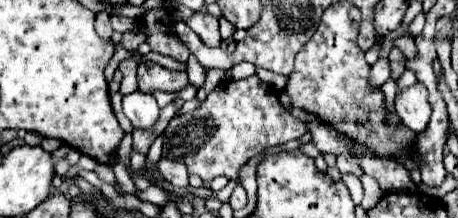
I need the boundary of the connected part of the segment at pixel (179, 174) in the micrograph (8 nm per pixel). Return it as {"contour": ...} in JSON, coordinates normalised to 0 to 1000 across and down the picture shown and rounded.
{"contour":[[[349,725],[345,798],[354,807],[354,826],[362,826],[367,844],[376,844],[384,862],[406,862],[410,853],[410,789],[406,789],[406,761],[393,752],[393,743]]]}

